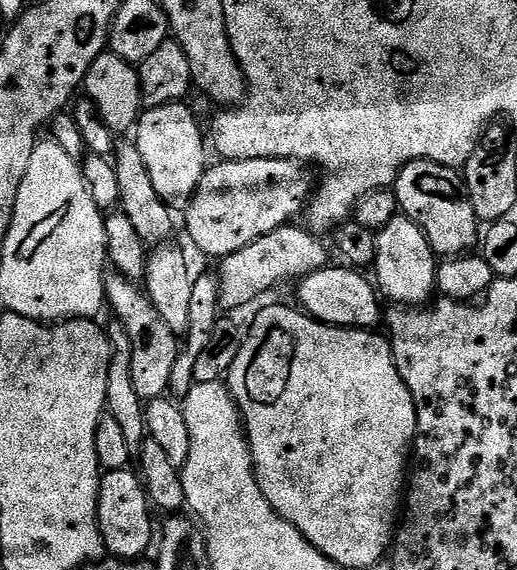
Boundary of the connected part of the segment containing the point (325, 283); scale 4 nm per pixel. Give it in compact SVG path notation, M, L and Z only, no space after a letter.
M330 265L300 280L301 288L297 291L298 297L301 298L300 310L318 319L320 323L326 323L332 327L376 328L378 326L376 323L380 319L382 322L383 319L382 300L379 298L378 288L370 280L369 284L361 276L364 274L360 270L349 265L342 266Z

